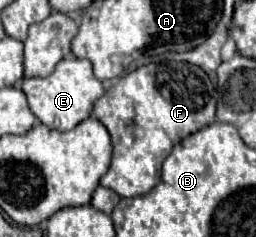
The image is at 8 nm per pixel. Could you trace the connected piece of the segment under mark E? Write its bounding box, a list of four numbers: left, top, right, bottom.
[21,56,105,132]

